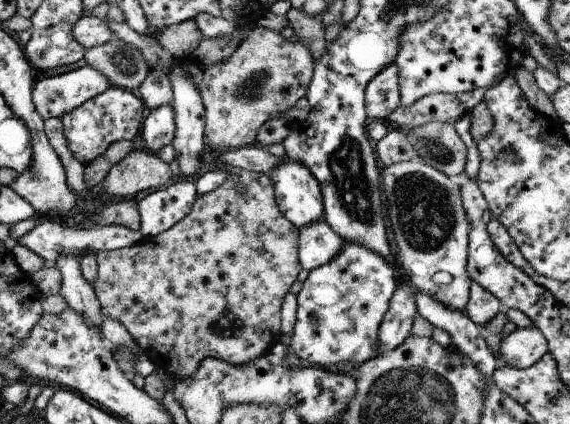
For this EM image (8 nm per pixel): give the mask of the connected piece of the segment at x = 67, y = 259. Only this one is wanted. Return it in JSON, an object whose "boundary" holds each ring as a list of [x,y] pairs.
{"boundary":[[[61,256],[61,260],[55,262],[57,270],[63,276],[60,295],[71,310],[80,312],[89,324],[101,330],[101,323],[104,321],[101,305],[93,286],[81,274],[79,260],[78,256]]]}

